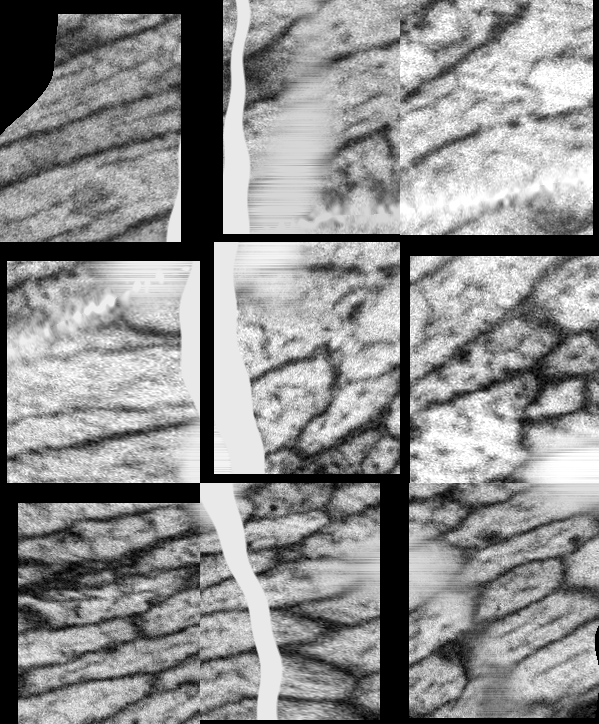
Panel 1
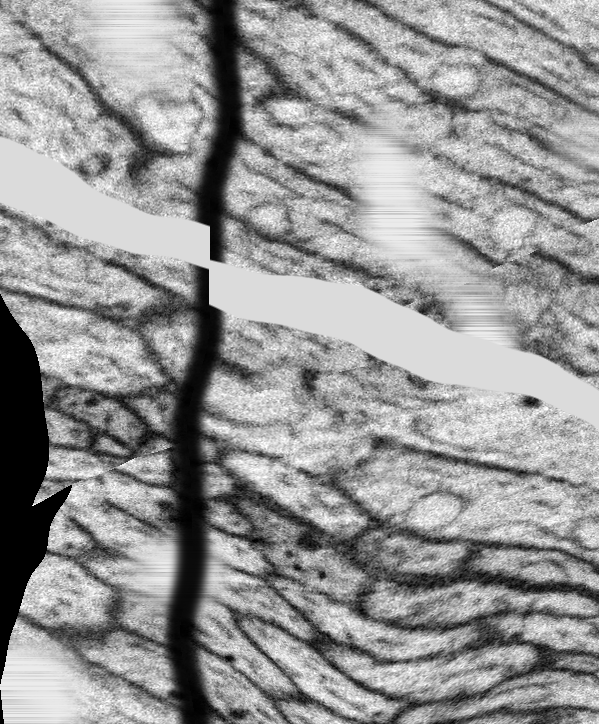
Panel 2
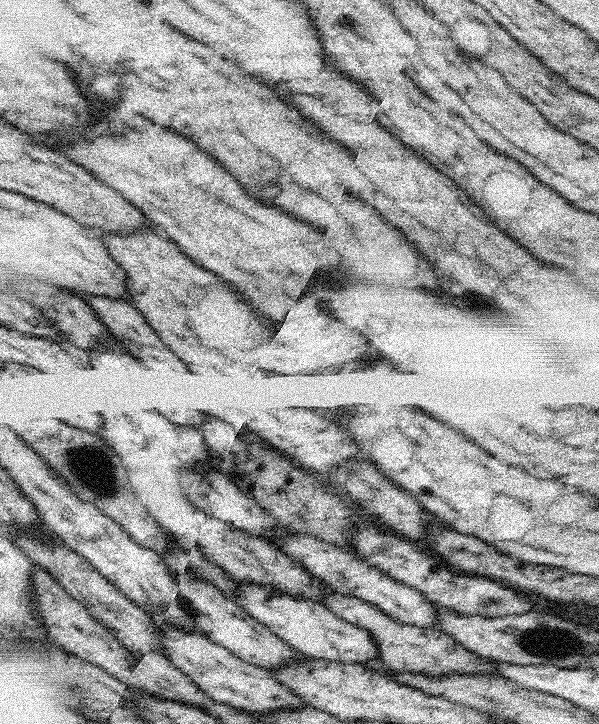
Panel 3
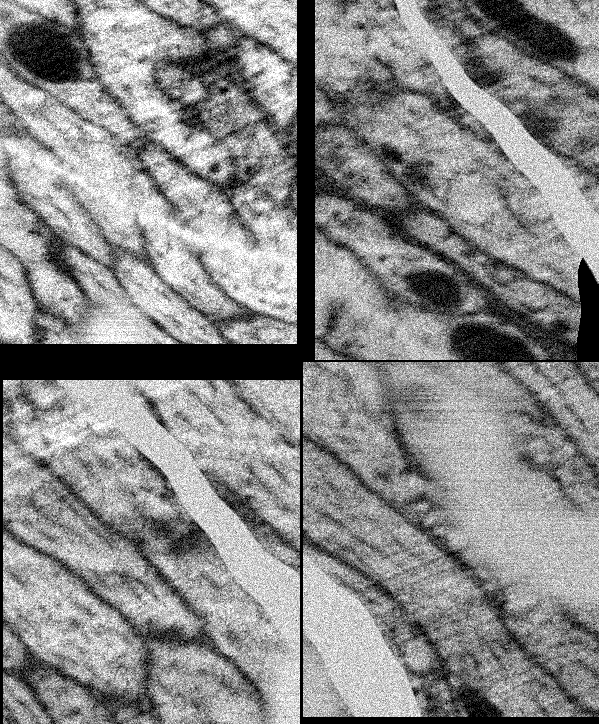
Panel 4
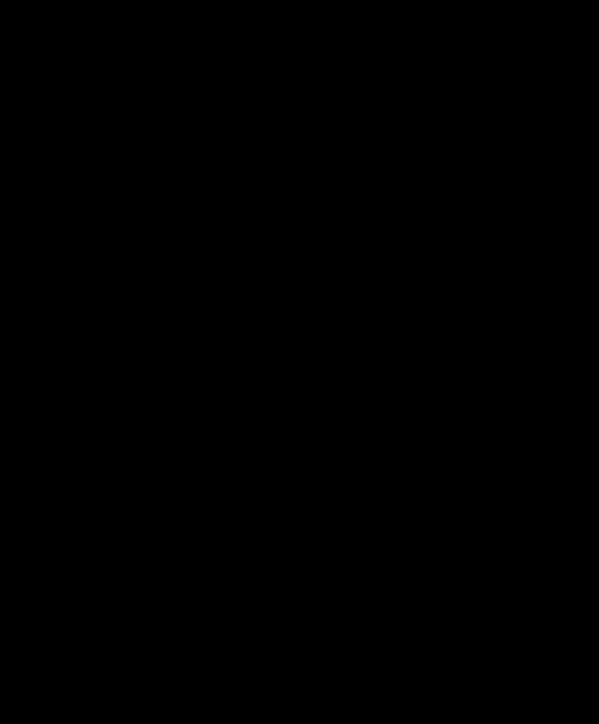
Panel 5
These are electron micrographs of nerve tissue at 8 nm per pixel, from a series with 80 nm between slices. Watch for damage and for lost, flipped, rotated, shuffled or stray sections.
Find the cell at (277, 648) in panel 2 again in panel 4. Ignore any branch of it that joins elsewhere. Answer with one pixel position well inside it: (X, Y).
(288, 297)

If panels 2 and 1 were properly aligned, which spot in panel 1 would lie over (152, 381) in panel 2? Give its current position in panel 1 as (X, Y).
(512, 322)

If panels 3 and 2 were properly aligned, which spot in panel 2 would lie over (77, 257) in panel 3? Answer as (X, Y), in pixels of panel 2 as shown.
(138, 368)

